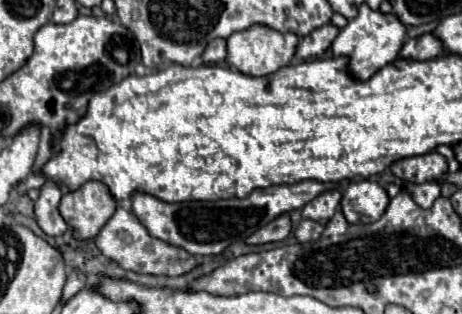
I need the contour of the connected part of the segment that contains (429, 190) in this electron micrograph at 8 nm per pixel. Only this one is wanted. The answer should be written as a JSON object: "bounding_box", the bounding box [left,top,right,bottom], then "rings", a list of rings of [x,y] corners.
{"bounding_box":[404,182,440,208],"rings":[[[404,182],[404,188],[410,190],[414,202],[420,204],[422,208],[430,208],[434,204],[434,200],[440,196],[440,186],[436,182],[424,182],[424,184]]]}

